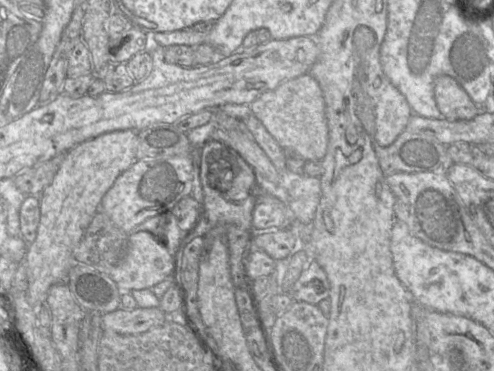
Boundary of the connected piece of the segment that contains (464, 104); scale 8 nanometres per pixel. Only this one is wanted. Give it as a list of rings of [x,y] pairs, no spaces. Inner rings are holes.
[[[439,75],[434,80],[438,109],[449,120],[466,120],[478,114],[478,107],[461,85],[451,76]]]

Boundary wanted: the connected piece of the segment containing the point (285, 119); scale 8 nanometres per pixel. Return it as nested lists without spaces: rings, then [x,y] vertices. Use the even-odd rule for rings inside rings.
[[[309,73],[262,93],[249,106],[287,155],[304,161],[322,161],[329,141],[325,100],[318,82]]]

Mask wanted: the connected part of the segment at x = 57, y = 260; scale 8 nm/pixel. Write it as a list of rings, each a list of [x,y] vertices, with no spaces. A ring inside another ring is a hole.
[[[119,130],[101,134],[73,147],[61,162],[52,182],[39,195],[40,221],[35,240],[28,244],[24,264],[27,269],[27,301],[38,307],[46,304],[49,289],[54,284],[66,281],[68,270],[73,264],[73,251],[82,239],[94,215],[100,210],[104,194],[111,188],[117,177],[136,161],[138,131]]]

